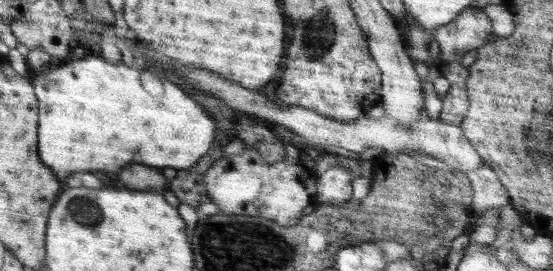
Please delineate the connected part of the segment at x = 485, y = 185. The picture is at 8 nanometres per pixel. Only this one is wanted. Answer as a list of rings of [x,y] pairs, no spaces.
[[[484,161],[481,168],[467,170],[465,174],[473,187],[472,208],[482,215],[489,208],[507,207],[508,190],[502,185],[498,174]]]

